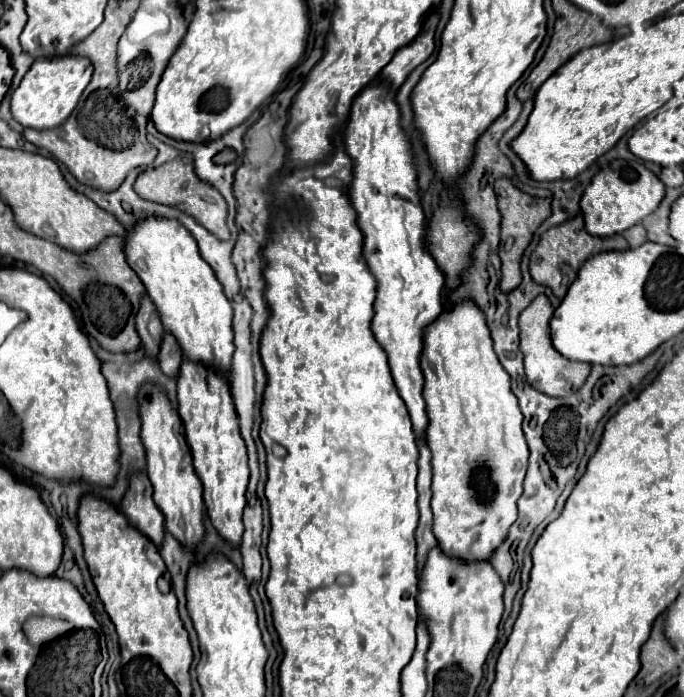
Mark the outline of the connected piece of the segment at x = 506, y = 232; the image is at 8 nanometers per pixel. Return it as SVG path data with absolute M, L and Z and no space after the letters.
M499 177L495 179L495 191L497 191L497 199L499 199L499 209L503 215L501 221L501 247L499 247L499 257L501 257L501 289L503 291L511 291L513 287L517 287L517 283L521 283L521 271L519 271L519 261L523 251L527 249L535 229L551 215L551 201L549 199L541 199L535 197L535 205L527 205L527 193L519 191L511 179L507 177Z

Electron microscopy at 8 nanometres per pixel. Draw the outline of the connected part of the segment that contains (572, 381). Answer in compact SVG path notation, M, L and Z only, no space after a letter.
M537 295L519 315L519 339L521 339L521 353L525 355L525 375L527 381L541 393L551 397L565 397L577 391L585 379L589 377L591 365L569 361L565 359L551 343L549 337L549 319L553 315L553 307L545 295Z

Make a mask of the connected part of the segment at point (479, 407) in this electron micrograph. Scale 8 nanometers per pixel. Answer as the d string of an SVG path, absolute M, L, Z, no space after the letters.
M461 301L453 309L441 313L425 329L423 343L423 399L429 415L427 447L433 455L433 535L437 539L437 547L449 557L463 561L489 561L517 519L517 499L523 491L521 485L529 459L529 449L521 429L523 415L517 397L511 391L509 375L503 371L501 363L497 363L485 319L481 319L481 311L477 311L473 303Z

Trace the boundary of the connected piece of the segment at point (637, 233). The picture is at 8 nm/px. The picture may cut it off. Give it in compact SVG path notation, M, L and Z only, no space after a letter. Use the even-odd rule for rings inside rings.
M641 223L629 227L627 231L623 231L623 237L627 239L627 243L629 243L631 247L639 247L639 243L647 241L647 233L645 233L645 227L643 227Z

